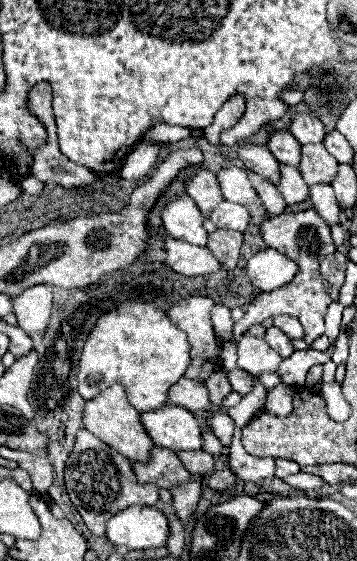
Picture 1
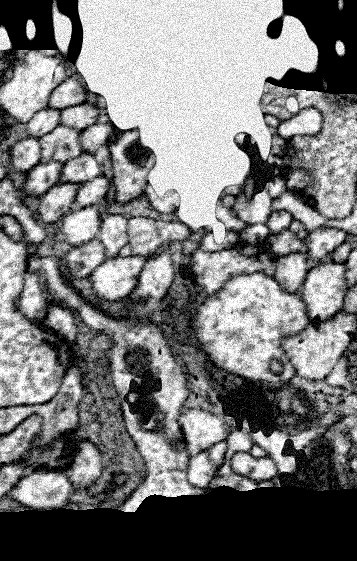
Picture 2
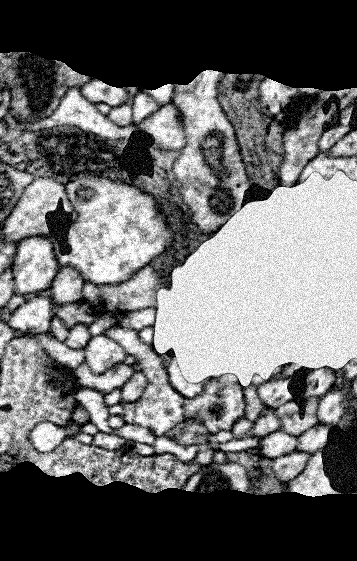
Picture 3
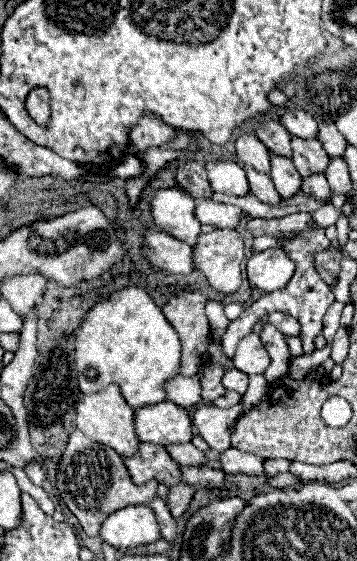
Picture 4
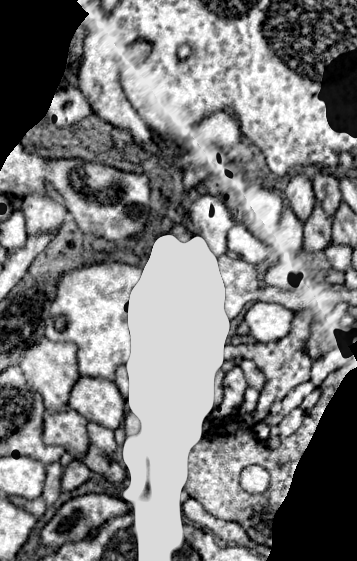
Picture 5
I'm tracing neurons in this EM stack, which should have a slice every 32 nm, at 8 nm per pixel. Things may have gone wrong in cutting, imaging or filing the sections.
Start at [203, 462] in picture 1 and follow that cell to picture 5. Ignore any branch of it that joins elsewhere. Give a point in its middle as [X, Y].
[99, 436]

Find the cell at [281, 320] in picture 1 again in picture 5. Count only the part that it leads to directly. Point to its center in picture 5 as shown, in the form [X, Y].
[254, 379]

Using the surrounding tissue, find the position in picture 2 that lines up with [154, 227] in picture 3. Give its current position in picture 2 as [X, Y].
[204, 334]

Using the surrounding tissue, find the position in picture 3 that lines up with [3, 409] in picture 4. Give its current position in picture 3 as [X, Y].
[53, 103]

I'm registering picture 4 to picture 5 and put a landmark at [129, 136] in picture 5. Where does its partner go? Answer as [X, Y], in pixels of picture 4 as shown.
[58, 176]

